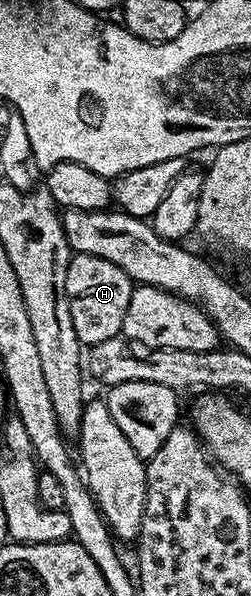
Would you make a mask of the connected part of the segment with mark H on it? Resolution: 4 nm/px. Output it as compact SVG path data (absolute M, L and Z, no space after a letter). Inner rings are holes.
M74 253L71 256L66 294L72 311L72 327L76 327L76 335L83 346L99 345L104 343L104 339L112 339L121 334L124 311L128 311L128 299L134 288L130 277L120 271L116 263L100 259L96 255Z

